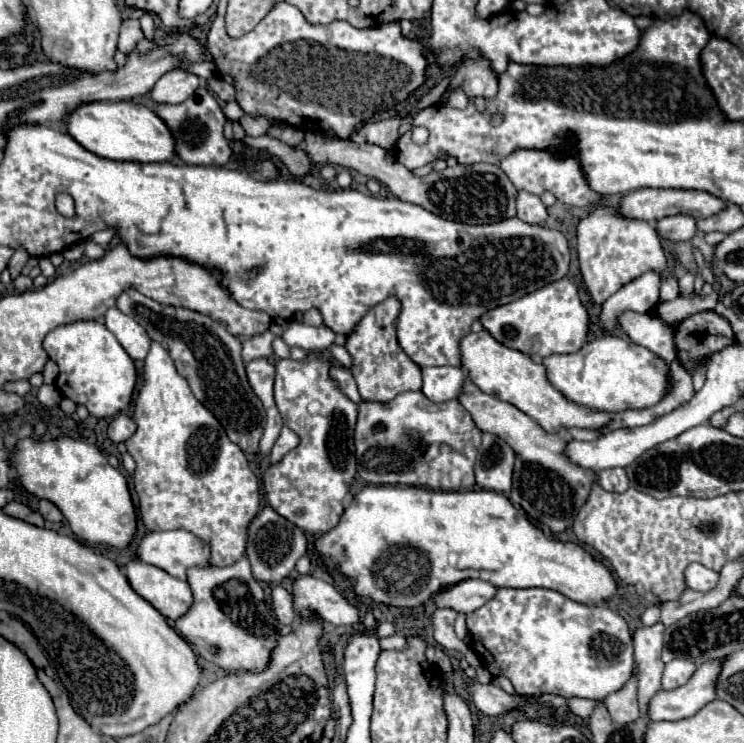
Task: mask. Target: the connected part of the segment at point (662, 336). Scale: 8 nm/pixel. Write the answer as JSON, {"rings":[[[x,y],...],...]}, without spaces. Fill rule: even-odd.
{"rings":[[[625,310],[623,314],[619,314],[617,324],[629,336],[631,342],[651,350],[667,364],[677,358],[677,350],[673,344],[673,328],[665,324],[659,316],[635,314],[633,310]]]}

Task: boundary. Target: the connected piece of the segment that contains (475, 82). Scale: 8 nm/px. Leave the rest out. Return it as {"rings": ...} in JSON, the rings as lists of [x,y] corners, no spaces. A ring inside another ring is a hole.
{"rings":[[[467,58],[453,68],[453,80],[449,88],[459,86],[465,90],[469,100],[475,96],[493,98],[497,94],[497,74],[491,70],[491,62],[487,58]]]}

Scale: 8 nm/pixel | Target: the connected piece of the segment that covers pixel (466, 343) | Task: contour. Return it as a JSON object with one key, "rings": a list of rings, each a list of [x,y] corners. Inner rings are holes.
{"rings":[[[487,330],[469,332],[459,342],[461,348],[461,368],[467,370],[467,376],[473,384],[477,384],[485,394],[497,396],[503,402],[517,406],[521,412],[537,420],[547,432],[559,432],[561,428],[601,428],[611,422],[611,414],[595,412],[589,408],[581,408],[569,402],[559,390],[555,390],[545,374],[543,364],[535,364],[527,354],[507,348],[499,344]]]}

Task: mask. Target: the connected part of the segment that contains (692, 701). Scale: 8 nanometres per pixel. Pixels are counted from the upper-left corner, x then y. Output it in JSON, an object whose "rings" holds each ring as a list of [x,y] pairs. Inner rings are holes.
{"rings":[[[721,660],[705,662],[697,668],[693,678],[671,690],[659,690],[647,708],[647,720],[683,720],[697,714],[707,702],[715,700],[715,682],[721,670]]]}

